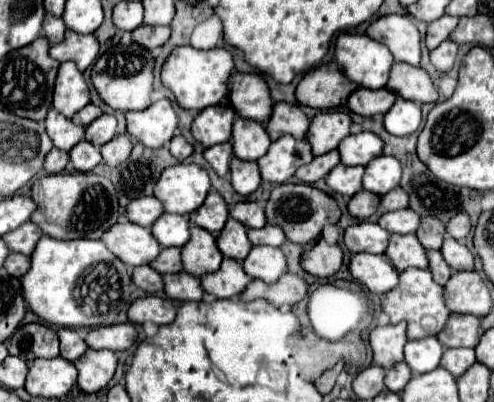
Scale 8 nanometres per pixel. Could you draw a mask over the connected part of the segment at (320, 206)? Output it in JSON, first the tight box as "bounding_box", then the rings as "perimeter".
{"bounding_box":[266,183,340,243],"perimeter":[[[290,183],[290,185],[278,185],[272,189],[272,195],[266,203],[266,219],[270,225],[278,225],[286,237],[294,243],[312,243],[320,237],[324,225],[328,223],[338,223],[340,221],[340,207],[338,203],[326,195],[324,191],[320,189],[314,189],[310,185],[304,185],[304,183]]]}

